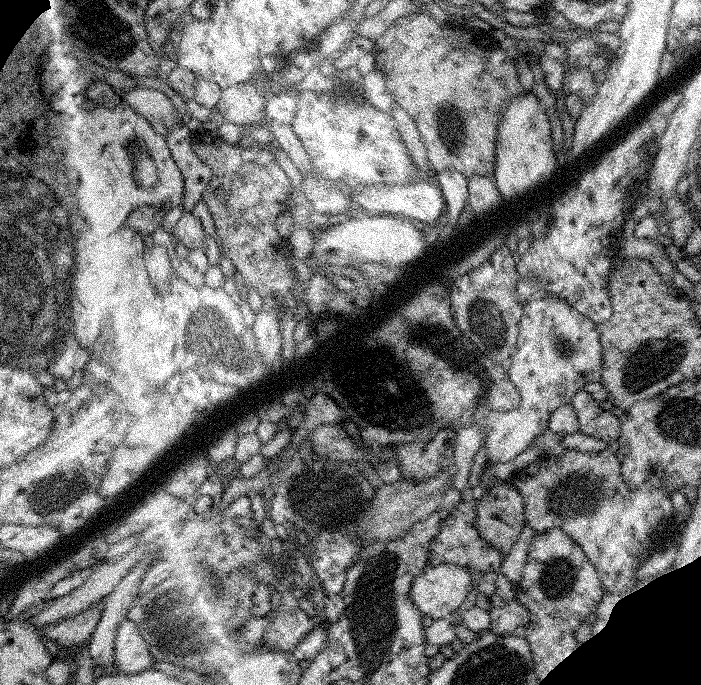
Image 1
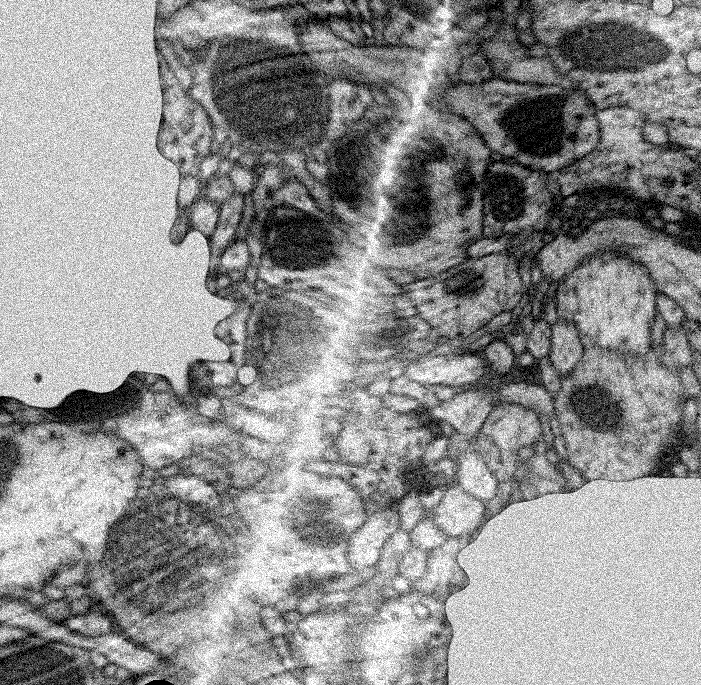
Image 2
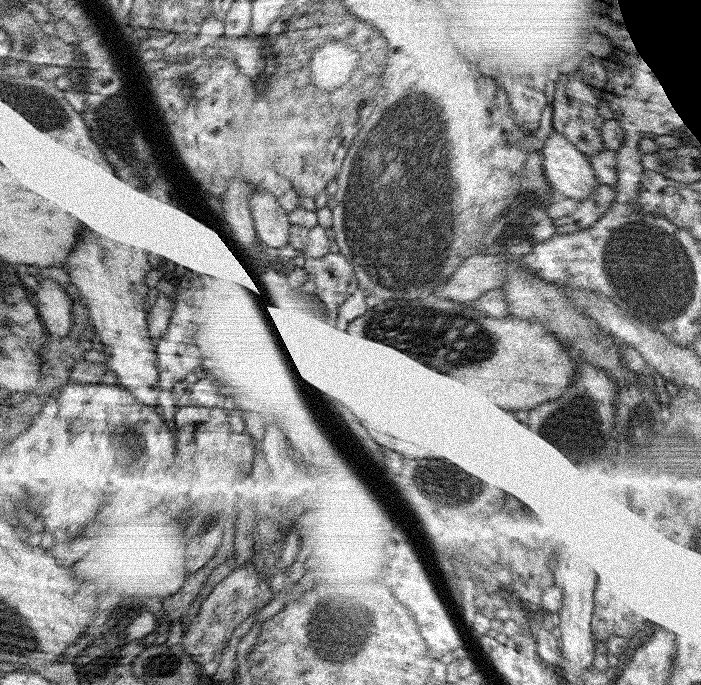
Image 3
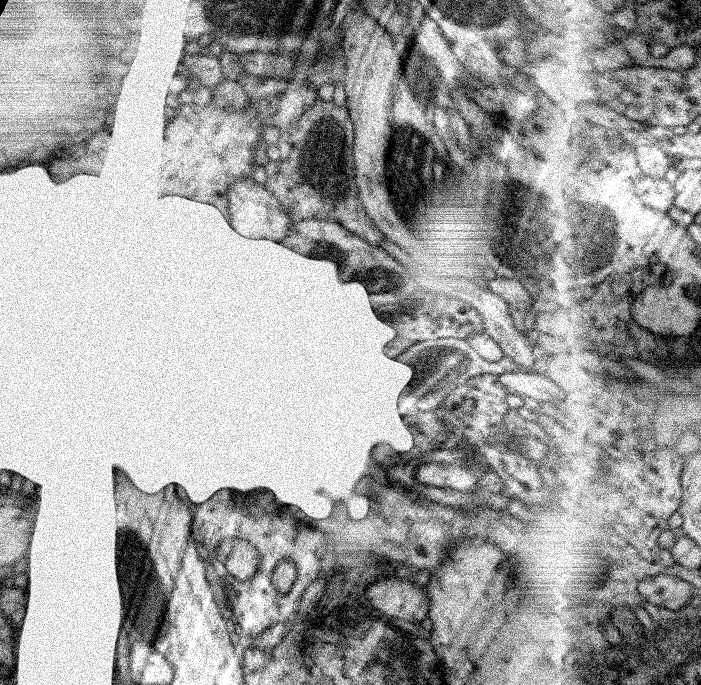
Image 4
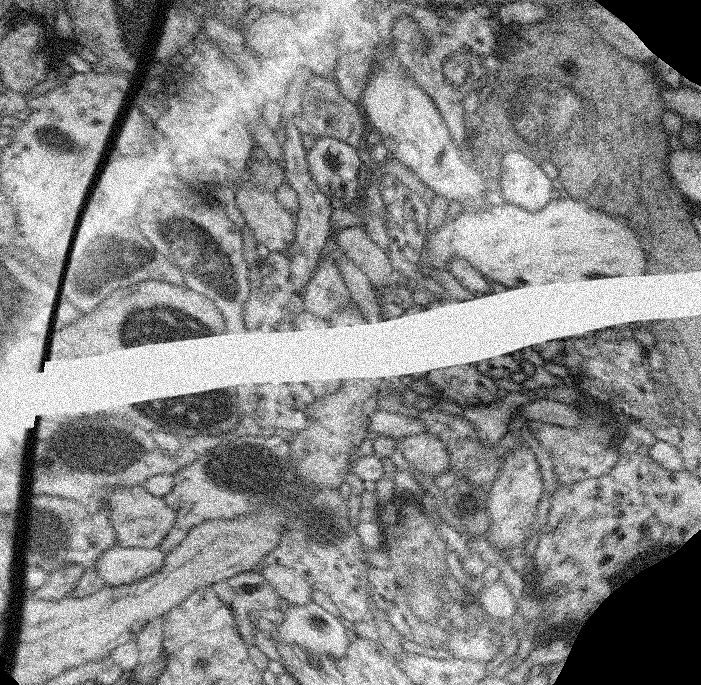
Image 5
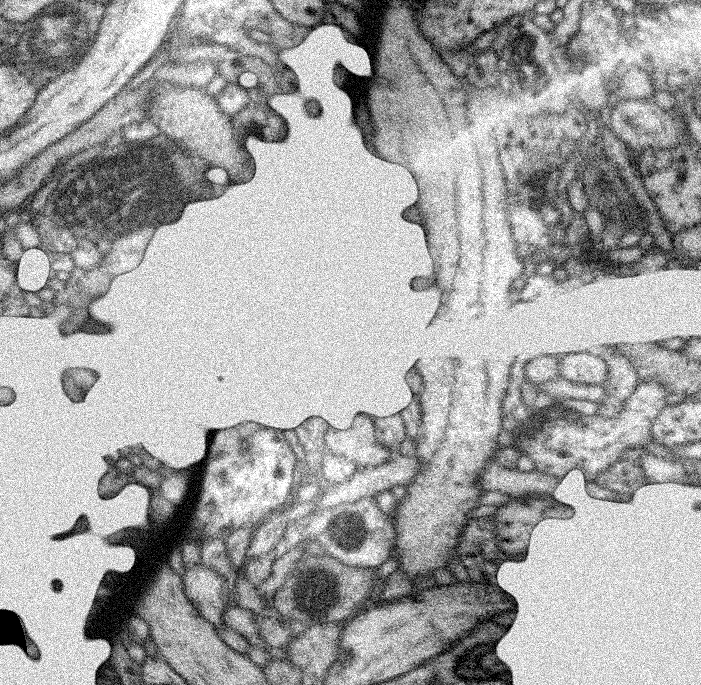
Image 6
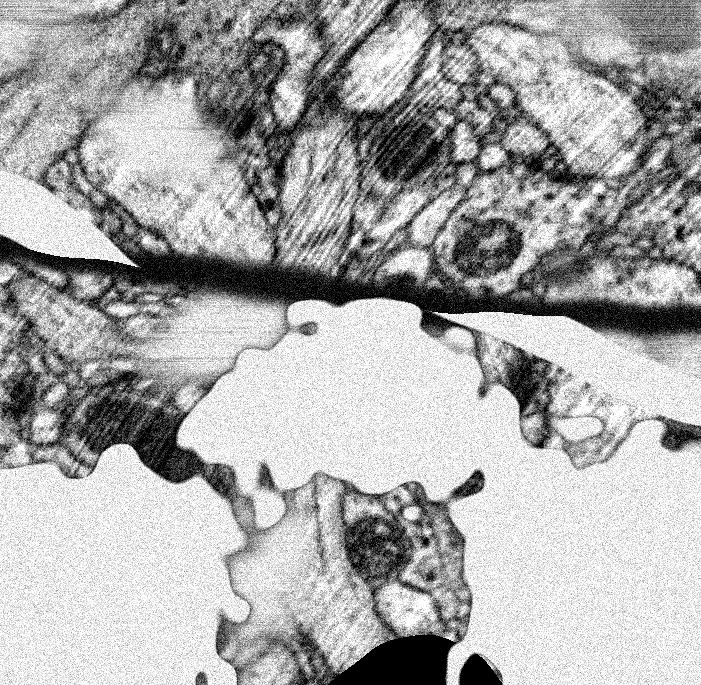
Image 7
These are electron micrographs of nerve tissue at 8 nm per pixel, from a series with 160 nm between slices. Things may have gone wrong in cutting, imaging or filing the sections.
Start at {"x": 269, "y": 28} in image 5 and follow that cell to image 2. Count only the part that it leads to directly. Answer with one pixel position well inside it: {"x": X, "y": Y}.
{"x": 457, "y": 514}

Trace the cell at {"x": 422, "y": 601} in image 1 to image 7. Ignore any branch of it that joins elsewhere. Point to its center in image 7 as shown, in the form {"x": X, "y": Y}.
{"x": 413, "y": 614}

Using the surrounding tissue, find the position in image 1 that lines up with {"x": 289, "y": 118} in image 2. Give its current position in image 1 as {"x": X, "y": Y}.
{"x": 331, "y": 461}

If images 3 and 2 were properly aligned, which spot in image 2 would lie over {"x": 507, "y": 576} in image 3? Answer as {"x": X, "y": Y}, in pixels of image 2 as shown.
{"x": 613, "y": 175}

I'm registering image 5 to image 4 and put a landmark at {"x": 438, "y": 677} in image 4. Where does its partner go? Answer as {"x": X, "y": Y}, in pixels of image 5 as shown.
{"x": 603, "y": 185}

